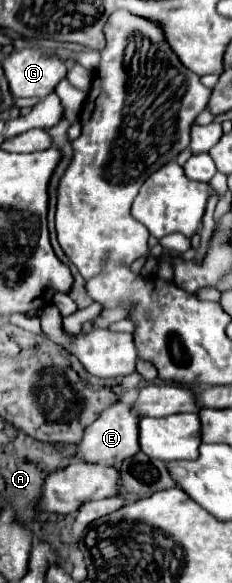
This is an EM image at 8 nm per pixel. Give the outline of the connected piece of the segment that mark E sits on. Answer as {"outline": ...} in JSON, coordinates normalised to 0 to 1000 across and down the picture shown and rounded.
{"outline":[[[504,690],[478,693],[461,703],[444,703],[427,710],[427,717],[384,727],[358,741],[349,758],[332,762],[332,779],[358,792],[375,796],[461,796],[461,799],[504,799],[513,792],[530,792],[539,786],[573,782],[599,772],[599,748],[591,748],[591,734],[599,731],[599,717],[565,707],[556,693]]]}

